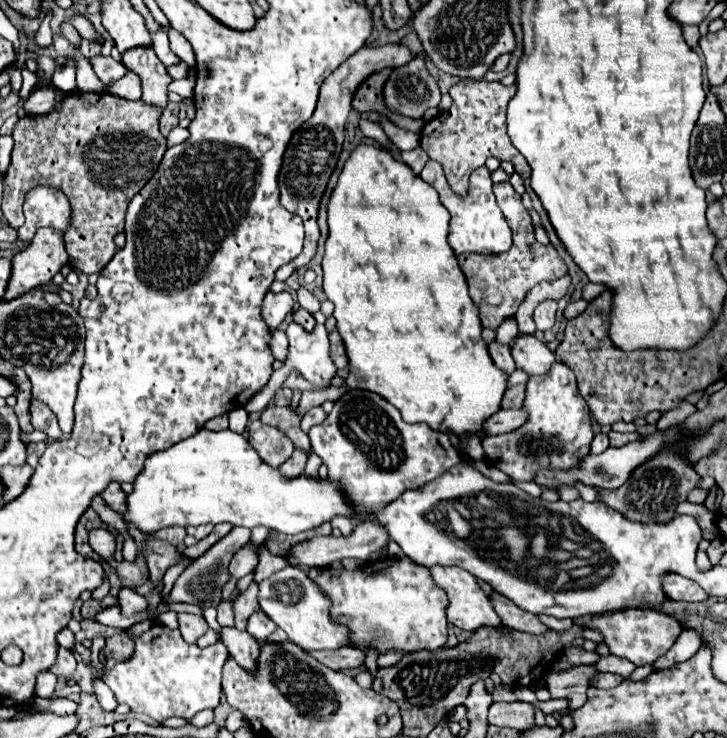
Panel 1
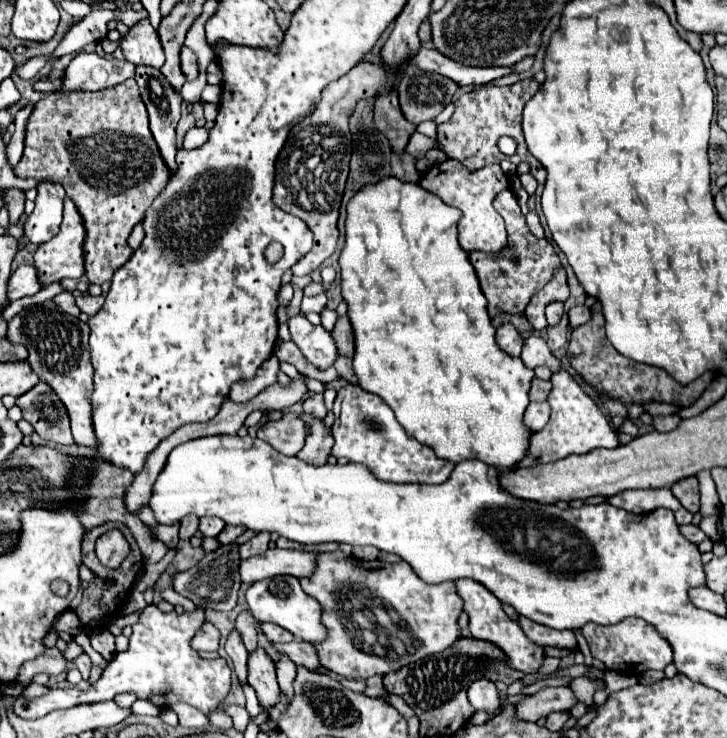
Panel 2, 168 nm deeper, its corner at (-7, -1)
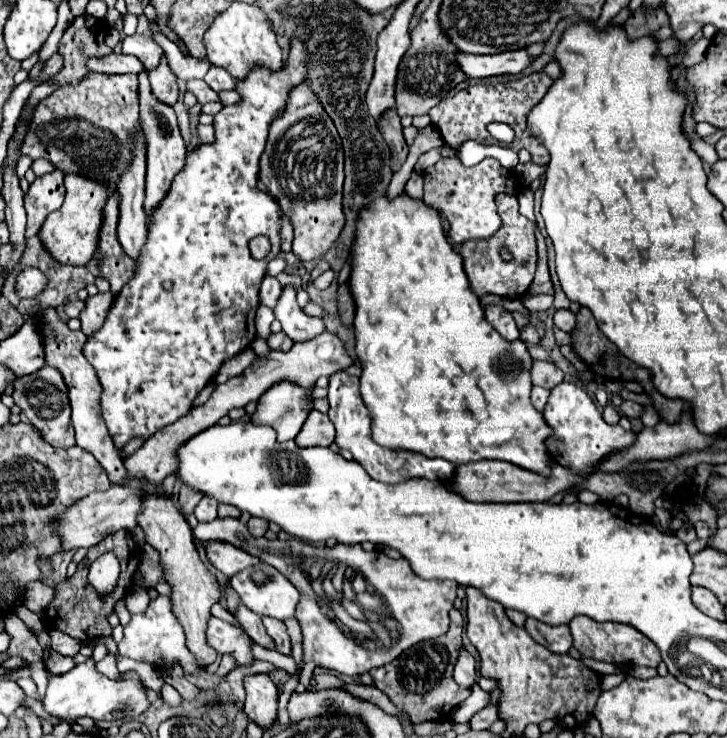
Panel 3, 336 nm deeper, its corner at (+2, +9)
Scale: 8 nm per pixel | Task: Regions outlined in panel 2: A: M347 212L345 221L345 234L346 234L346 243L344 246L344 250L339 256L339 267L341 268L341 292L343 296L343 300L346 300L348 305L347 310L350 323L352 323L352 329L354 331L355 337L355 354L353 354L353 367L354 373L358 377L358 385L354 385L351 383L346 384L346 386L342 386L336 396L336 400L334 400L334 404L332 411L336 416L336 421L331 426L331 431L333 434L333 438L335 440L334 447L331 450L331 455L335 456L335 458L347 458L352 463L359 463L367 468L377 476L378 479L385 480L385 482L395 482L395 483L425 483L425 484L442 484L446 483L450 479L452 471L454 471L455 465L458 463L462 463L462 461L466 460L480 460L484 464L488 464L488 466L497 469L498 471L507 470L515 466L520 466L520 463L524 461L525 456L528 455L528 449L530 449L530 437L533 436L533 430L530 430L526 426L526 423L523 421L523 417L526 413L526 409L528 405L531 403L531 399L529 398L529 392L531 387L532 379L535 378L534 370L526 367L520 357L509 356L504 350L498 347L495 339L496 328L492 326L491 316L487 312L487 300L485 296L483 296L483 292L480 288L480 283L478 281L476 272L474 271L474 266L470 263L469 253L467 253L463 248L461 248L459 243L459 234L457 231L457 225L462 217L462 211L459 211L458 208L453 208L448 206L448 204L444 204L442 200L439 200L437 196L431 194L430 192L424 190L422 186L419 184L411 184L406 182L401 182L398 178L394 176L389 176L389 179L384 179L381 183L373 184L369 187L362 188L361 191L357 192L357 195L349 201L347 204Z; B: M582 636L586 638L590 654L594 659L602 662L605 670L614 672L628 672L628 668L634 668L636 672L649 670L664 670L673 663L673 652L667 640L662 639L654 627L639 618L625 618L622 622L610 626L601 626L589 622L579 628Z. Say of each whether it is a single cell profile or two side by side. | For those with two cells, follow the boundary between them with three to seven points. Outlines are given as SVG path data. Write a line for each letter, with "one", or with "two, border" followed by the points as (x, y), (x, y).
A: two, border (358, 385), (380, 398), (408, 435), (423, 443), (439, 458), (447, 459), (454, 465)
B: one

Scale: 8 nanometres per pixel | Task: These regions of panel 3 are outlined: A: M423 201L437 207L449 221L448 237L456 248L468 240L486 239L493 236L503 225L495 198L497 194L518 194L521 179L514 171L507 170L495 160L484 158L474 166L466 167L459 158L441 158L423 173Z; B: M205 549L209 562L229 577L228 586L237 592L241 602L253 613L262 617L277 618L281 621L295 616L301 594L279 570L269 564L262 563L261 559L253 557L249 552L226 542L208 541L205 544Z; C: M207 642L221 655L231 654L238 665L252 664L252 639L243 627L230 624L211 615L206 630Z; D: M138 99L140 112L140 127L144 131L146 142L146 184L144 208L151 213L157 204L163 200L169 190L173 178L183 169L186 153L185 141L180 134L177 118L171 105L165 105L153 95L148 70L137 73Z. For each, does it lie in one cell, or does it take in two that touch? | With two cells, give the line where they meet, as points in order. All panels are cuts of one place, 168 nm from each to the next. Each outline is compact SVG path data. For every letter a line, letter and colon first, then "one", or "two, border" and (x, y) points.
A: one
B: two, border (261, 563), (242, 569), (229, 578)
C: one
D: one

